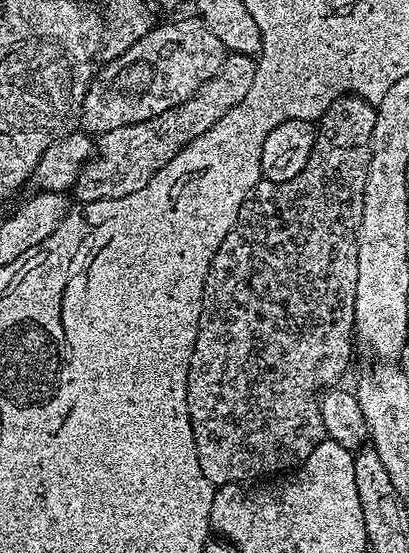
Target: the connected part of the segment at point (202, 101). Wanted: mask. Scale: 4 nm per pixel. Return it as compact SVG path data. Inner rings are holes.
M227 52L224 63L212 79L208 79L184 103L173 105L168 111L148 119L144 123L132 123L124 127L116 127L112 131L101 134L96 141L96 155L92 156L79 172L72 188L78 203L99 201L100 199L124 199L124 195L132 195L132 191L140 191L160 167L172 163L192 139L200 139L204 131L216 127L244 95L252 88L252 79L256 79L258 63L254 57Z

